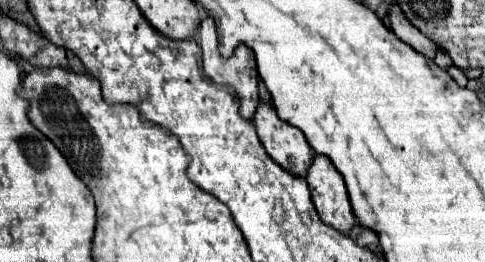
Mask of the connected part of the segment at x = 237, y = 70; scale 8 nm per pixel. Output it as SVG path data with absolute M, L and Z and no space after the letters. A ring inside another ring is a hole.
M205 16L199 24L199 30L197 30L197 40L199 40L199 46L203 50L203 70L205 74L215 82L215 84L221 84L221 86L229 86L235 90L235 94L239 96L239 114L243 118L253 118L253 112L259 104L259 92L257 92L257 80L259 80L259 74L257 74L257 66L255 66L255 54L251 48L247 48L245 44L239 44L233 52L231 58L223 58L217 50L217 34L215 34L215 22L211 16Z

